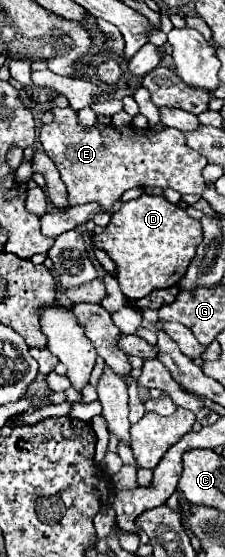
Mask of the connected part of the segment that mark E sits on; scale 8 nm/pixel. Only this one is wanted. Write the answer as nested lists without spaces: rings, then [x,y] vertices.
[[[52,107],[50,111],[54,113],[54,119],[52,123],[42,125],[40,145],[58,167],[60,177],[68,189],[70,205],[96,201],[102,205],[102,209],[106,209],[132,187],[170,187],[182,195],[202,195],[202,169],[208,161],[204,155],[188,149],[182,131],[136,129],[134,125],[106,125],[104,129],[84,127],[78,123],[76,111],[70,107]]]

